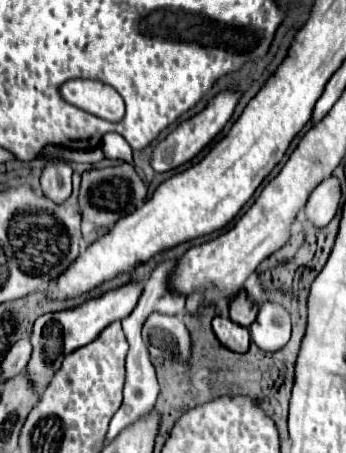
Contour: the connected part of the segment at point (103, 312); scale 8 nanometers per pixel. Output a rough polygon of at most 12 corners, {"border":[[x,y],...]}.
{"border":[[126,285],[78,307],[46,313],[32,339],[44,325],[62,327],[64,355],[94,341],[112,321],[136,307],[142,287]]}

